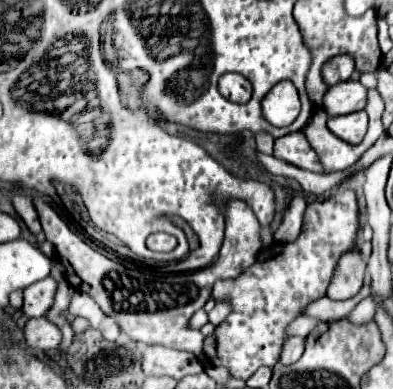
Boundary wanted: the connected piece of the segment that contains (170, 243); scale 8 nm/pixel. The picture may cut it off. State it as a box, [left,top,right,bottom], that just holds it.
[146,233,176,251]

